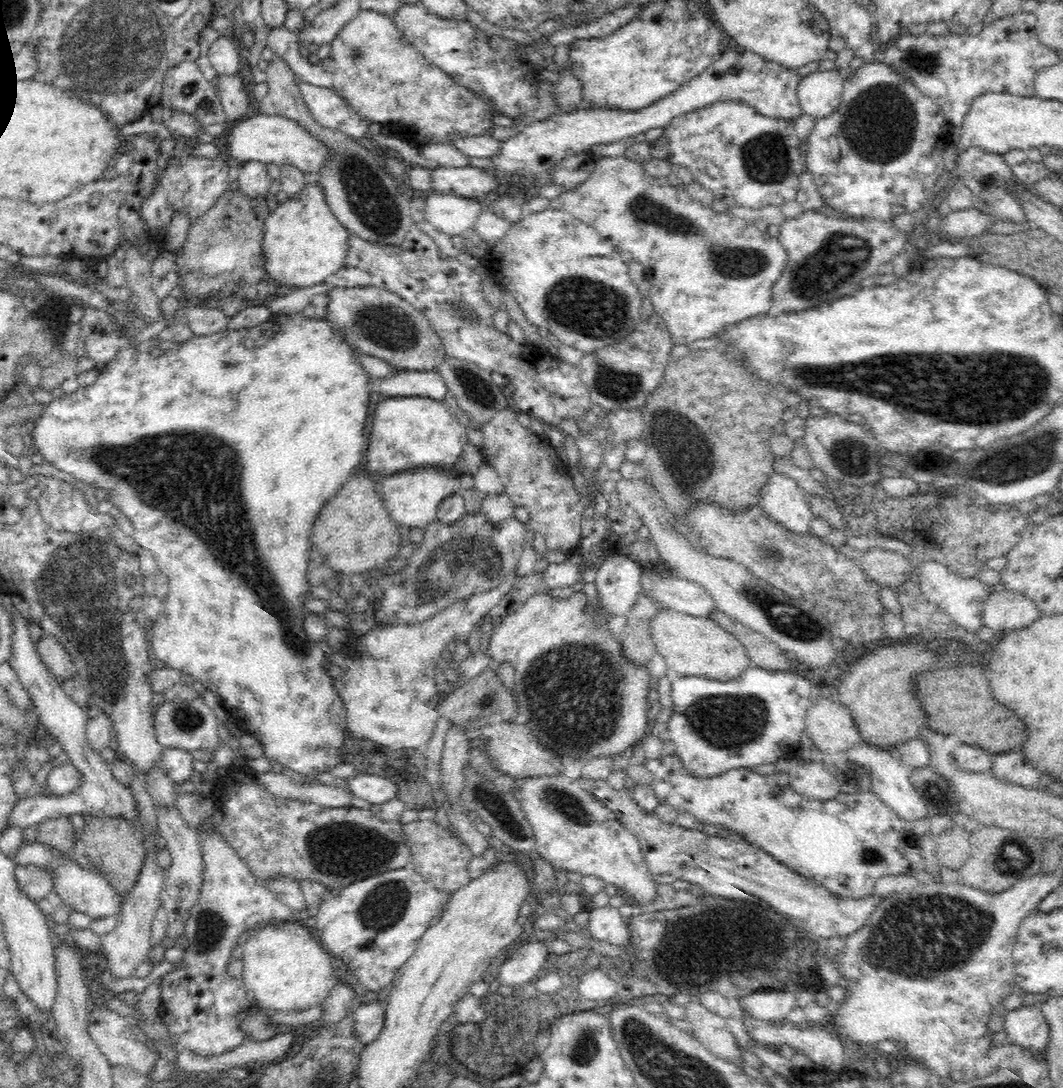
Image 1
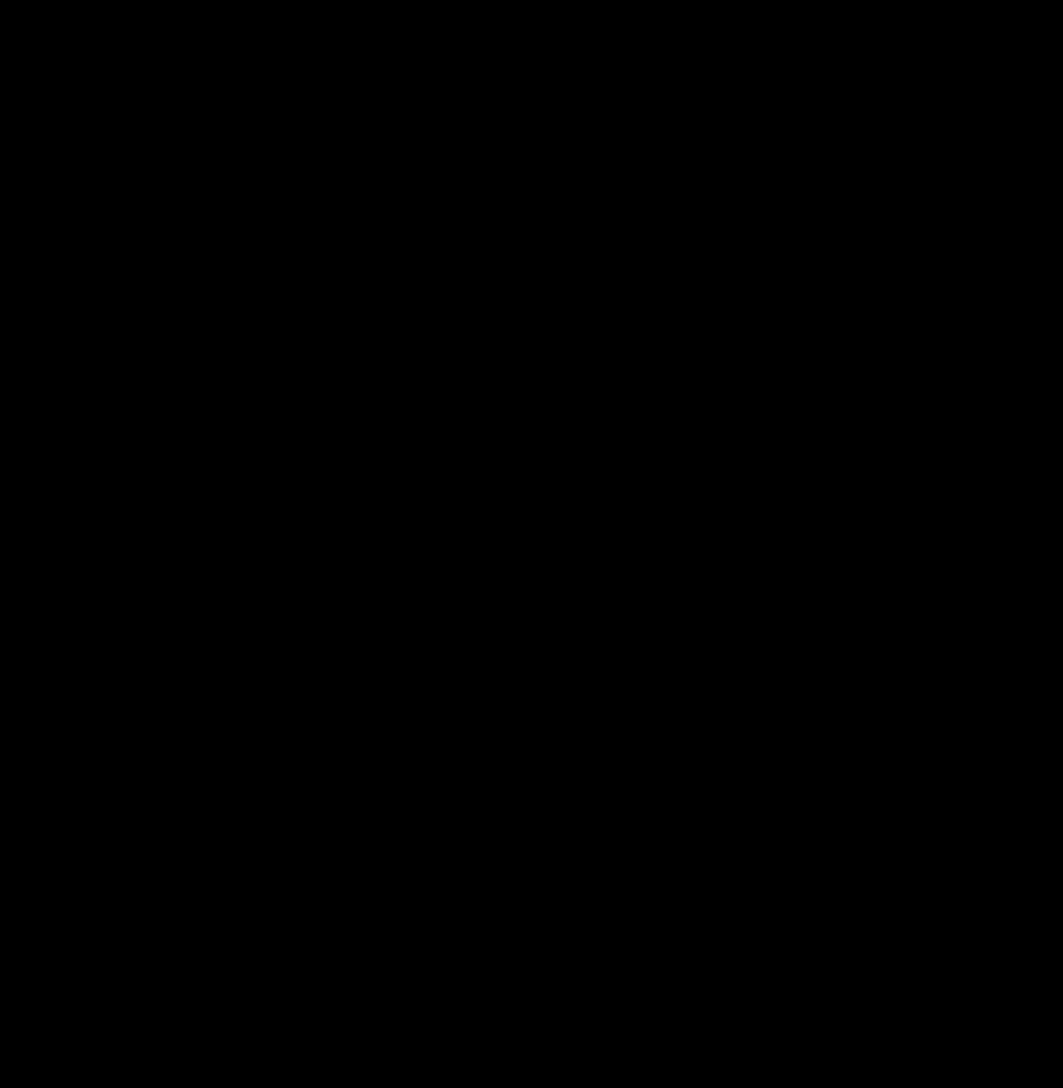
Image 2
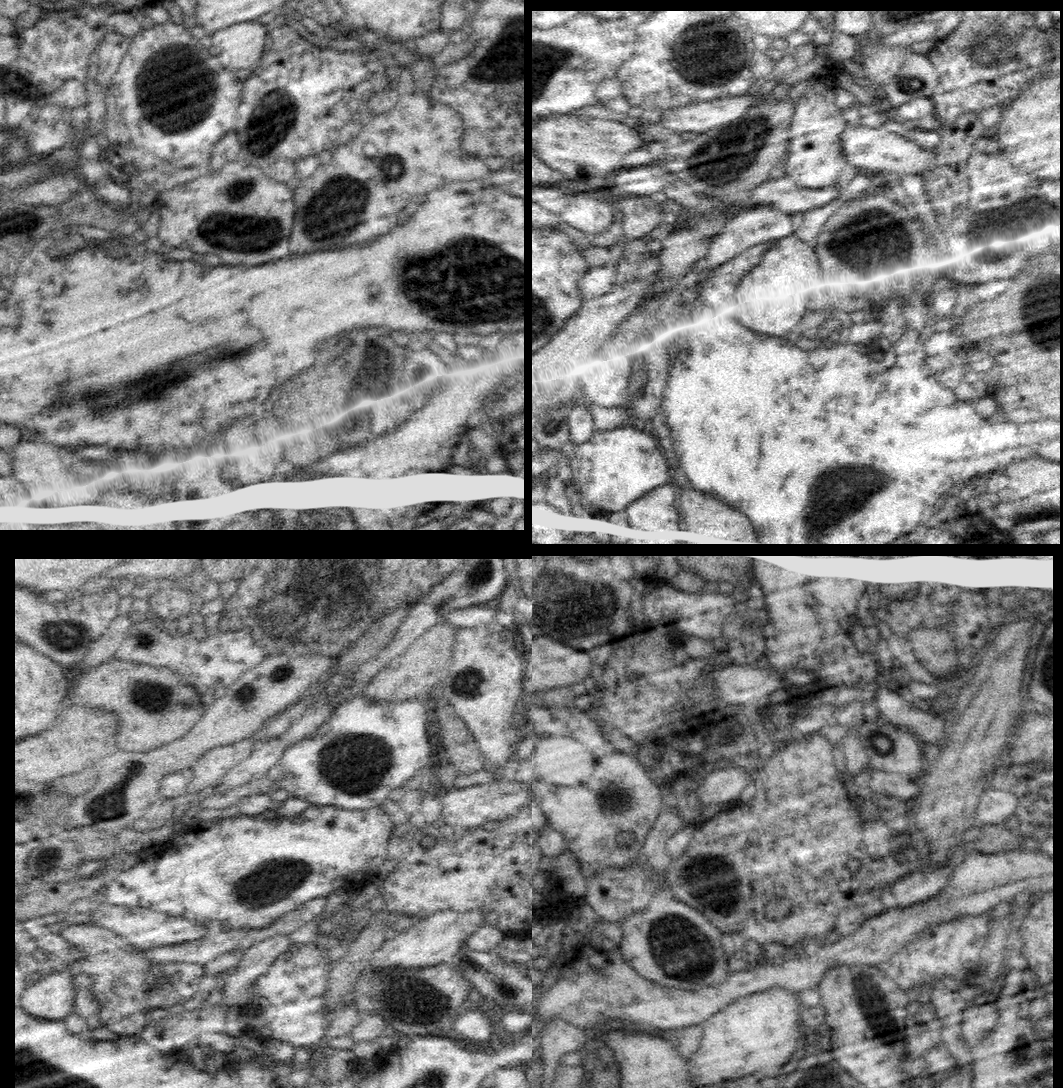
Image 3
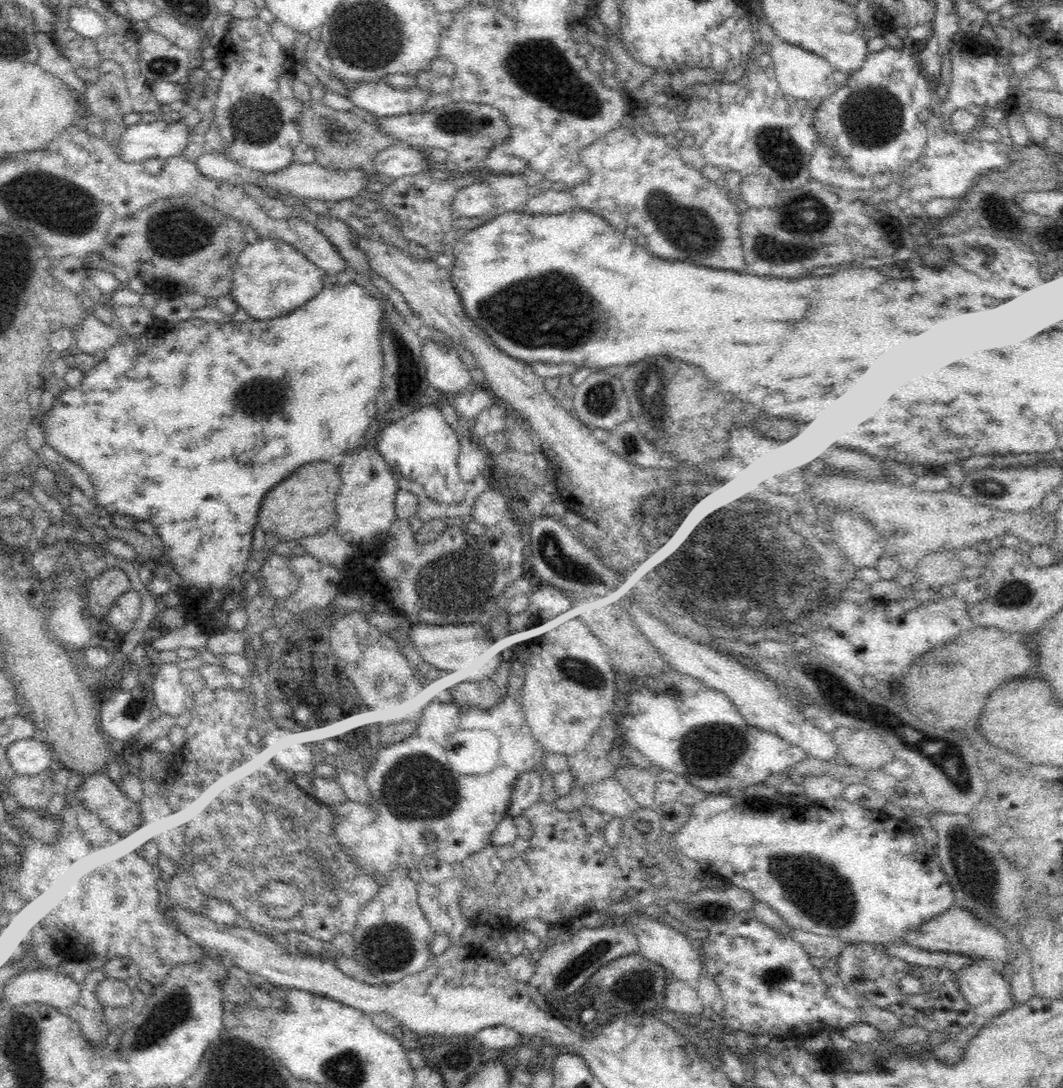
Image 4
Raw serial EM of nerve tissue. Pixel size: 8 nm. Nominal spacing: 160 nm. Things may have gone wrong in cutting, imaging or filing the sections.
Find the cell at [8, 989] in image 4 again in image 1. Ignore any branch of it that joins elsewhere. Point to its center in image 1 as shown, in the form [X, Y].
[123, 1046]

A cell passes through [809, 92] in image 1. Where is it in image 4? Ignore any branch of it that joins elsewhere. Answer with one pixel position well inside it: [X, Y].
[799, 74]

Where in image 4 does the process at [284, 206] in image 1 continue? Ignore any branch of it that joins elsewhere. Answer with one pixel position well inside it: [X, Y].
[270, 280]

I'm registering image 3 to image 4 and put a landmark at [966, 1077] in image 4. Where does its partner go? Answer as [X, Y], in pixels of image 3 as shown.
[85, 1072]

